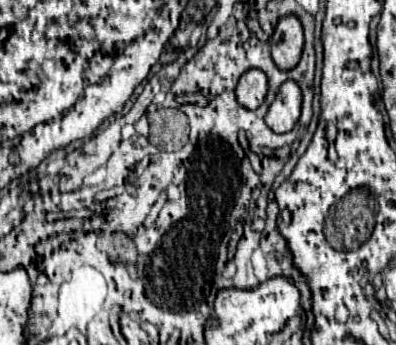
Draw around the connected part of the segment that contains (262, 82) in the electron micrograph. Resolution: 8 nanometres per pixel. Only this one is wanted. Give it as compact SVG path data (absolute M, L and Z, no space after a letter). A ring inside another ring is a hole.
M247 70L241 76L235 94L241 106L245 106L247 110L257 110L267 94L267 76L261 70Z

